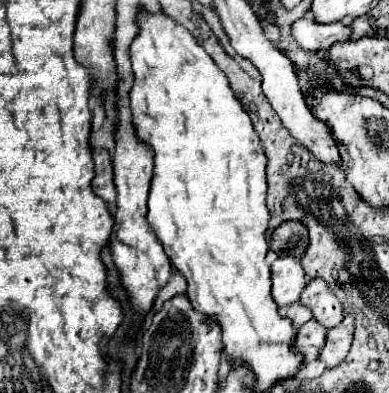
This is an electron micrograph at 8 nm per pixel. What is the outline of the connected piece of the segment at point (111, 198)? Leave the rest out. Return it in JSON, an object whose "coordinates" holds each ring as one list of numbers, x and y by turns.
{"coordinates":[[95,148,93,150,93,160,95,160,95,178,93,178,93,192,103,198,105,202,115,202,117,192,113,184,113,164,111,156,105,148]]}

